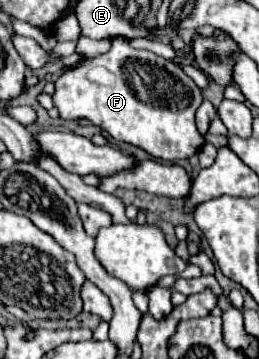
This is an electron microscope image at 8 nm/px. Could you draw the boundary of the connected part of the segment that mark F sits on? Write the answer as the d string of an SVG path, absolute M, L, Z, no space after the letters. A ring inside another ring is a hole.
M121 36L111 38L111 48L105 54L93 58L81 54L81 60L75 66L67 66L61 72L61 76L55 80L55 92L53 92L53 104L63 120L77 122L85 118L99 130L107 132L113 140L139 146L145 152L149 152L153 158L167 160L167 162L191 158L205 144L205 136L197 134L197 126L195 126L195 110L199 108L201 102L203 102L201 90L177 64L149 50L133 48Z

